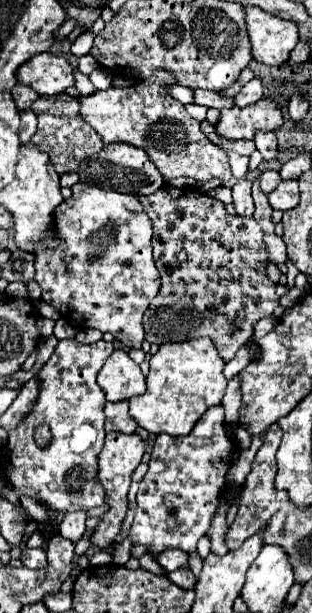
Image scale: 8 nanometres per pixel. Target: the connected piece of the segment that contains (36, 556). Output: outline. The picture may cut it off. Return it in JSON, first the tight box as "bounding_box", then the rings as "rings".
{"bounding_box":[20,549,46,569],"rings":[[[26,549],[26,551],[22,551],[20,561],[28,569],[42,569],[42,567],[46,567],[46,553],[44,553],[44,549]]]}

